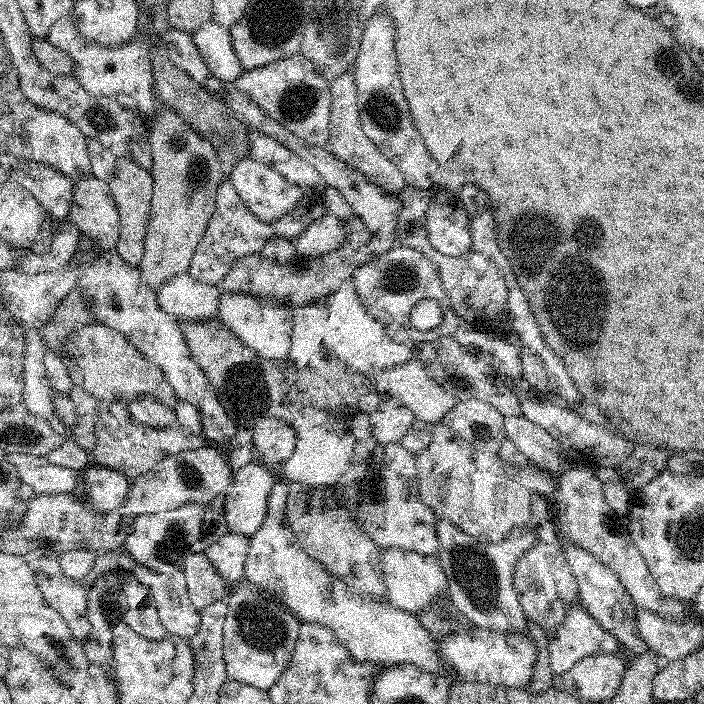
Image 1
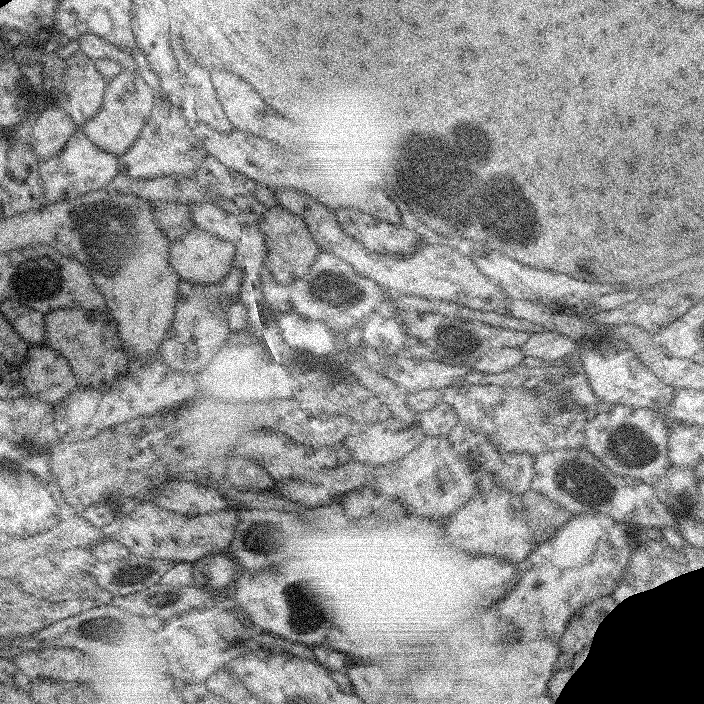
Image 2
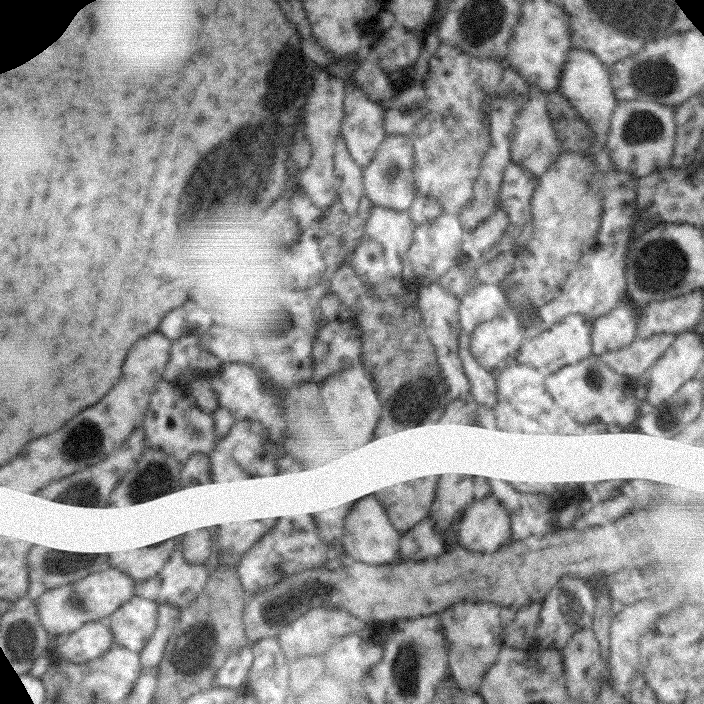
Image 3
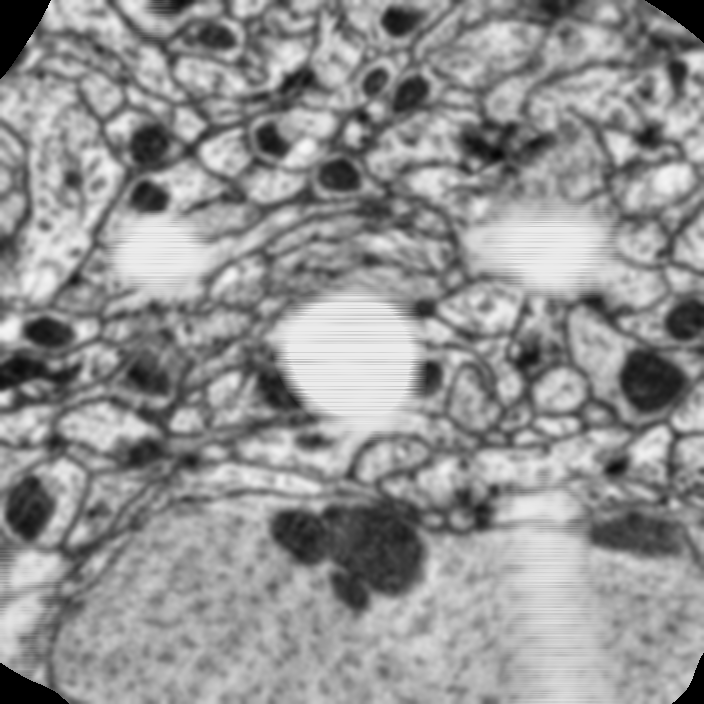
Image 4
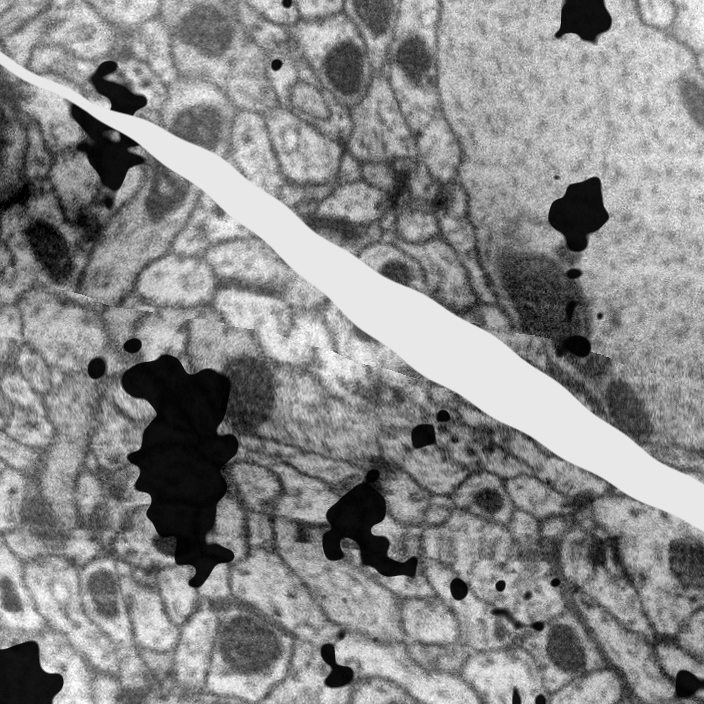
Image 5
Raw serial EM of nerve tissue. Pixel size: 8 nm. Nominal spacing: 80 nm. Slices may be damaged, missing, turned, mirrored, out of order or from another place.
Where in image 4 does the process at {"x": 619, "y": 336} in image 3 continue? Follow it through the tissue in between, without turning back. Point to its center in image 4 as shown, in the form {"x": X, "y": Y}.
{"x": 222, "y": 155}

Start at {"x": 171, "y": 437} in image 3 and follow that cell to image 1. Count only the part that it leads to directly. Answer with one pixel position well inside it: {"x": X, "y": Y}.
{"x": 349, "y": 143}

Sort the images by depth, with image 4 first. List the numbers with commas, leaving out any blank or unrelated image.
4, 2, 1, 5, 3

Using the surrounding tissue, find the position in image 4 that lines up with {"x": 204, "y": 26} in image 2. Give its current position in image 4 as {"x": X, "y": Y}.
{"x": 630, "y": 548}

